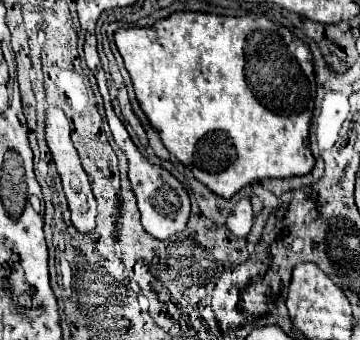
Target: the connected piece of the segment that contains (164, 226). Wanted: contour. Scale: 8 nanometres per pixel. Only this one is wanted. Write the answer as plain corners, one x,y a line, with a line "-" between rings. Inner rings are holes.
99,81
99,89
101,89
101,95
105,99
105,111
107,111
107,121
109,121
109,127
111,127
111,133
113,133
113,139
115,143
123,149
123,153
127,155
127,161
129,161
129,181
131,181
131,187
137,195
137,205
139,205
139,211
141,211
141,225
143,229
153,235
155,239
169,239
171,235
179,233
185,229
187,225
187,219
189,219
189,197
187,197
187,191
183,189
183,185
169,173
165,171
163,167
157,167
157,165
151,165
141,153
139,149
133,145
125,125
121,123
121,119
115,115
113,107
111,107
111,99
107,95
107,87
103,81

